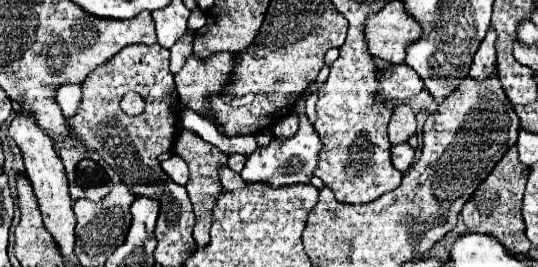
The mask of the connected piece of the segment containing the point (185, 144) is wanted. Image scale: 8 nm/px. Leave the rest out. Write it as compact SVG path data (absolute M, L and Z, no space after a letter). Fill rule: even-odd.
M184 130L178 138L176 138L176 144L174 144L174 152L188 164L188 170L190 170L190 180L186 184L186 190L188 190L188 196L194 204L194 214L196 214L196 226L194 226L194 240L198 244L198 248L204 248L210 240L210 224L212 224L212 208L216 204L216 198L220 196L222 192L222 184L218 180L218 166L220 164L228 164L228 156L222 154L216 146L204 142L198 134L190 132L190 130Z

